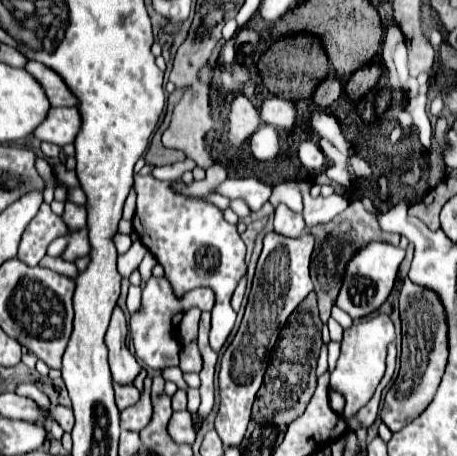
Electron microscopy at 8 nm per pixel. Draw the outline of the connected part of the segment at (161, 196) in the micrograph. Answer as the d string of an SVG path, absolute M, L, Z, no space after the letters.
M136 175L134 187L138 193L134 231L164 267L164 273L176 293L186 293L196 287L210 287L216 293L216 303L211 311L209 343L214 351L220 351L236 321L236 313L230 307L232 293L246 275L246 245L240 239L236 225L226 223L222 211L214 205L196 197L178 195L170 189L170 183L158 181L152 175Z

